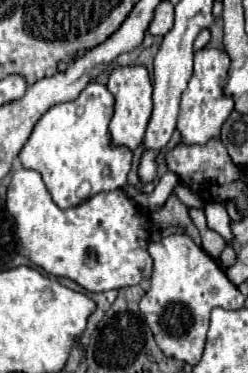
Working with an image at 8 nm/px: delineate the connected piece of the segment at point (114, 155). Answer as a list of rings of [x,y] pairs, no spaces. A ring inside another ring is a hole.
[[[91,82],[91,84],[79,94],[77,100],[63,102],[63,104],[57,104],[57,106],[49,108],[49,110],[39,118],[39,122],[35,124],[35,128],[33,128],[27,144],[21,148],[21,152],[19,152],[21,164],[23,164],[25,168],[37,170],[37,172],[43,176],[43,182],[45,182],[45,186],[47,186],[53,202],[55,202],[59,208],[75,206],[75,204],[77,204],[77,196],[83,201],[93,196],[93,194],[97,194],[97,192],[109,192],[109,190],[123,188],[123,184],[127,182],[127,174],[129,174],[129,170],[131,170],[133,152],[131,152],[129,148],[125,148],[125,146],[115,146],[115,144],[111,144],[111,134],[109,134],[109,128],[107,128],[107,126],[109,126],[111,116],[113,116],[113,104],[115,104],[115,98],[113,98],[113,94],[107,90],[107,86],[105,86],[105,84],[99,84],[99,82]],[[103,166],[111,166],[111,174],[109,174],[109,176],[103,174]]]

